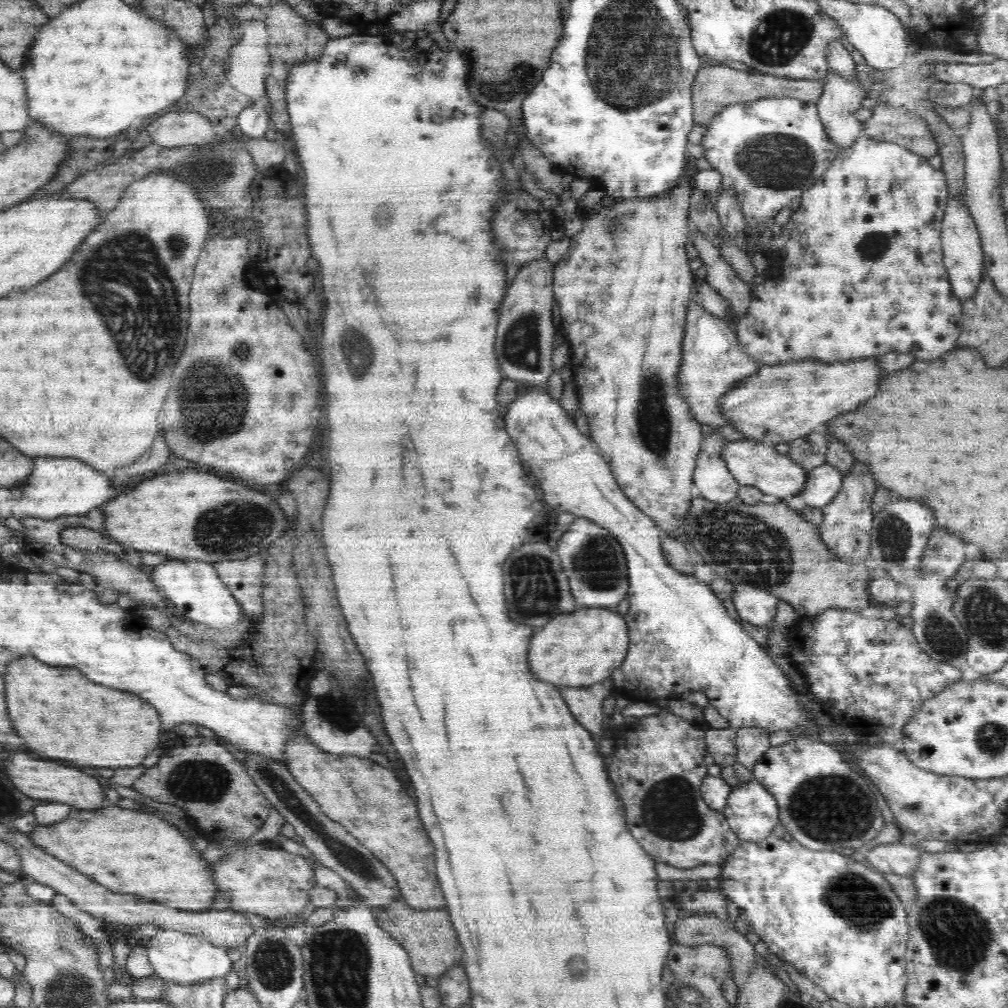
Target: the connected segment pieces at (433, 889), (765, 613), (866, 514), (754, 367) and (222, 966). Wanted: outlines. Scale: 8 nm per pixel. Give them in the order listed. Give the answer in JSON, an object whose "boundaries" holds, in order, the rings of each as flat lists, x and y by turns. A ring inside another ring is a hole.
{"boundaries":[[[294,729,291,733,287,734,287,740,283,744,283,754,286,755,287,766,289,771,293,774,293,777,298,781,298,784,302,786,304,790,307,790,310,793,310,796,319,804,322,808,322,812,325,813,326,817,330,817,332,820,338,821,338,824,341,824,352,836,357,837,362,846,370,849,370,852,375,855,375,857,382,861,384,866,388,867,388,870,394,875,395,882,398,883,399,894,401,895,402,901,410,904,412,908,415,909,445,909,447,902,445,896,443,895,443,890,441,889,439,880,437,879,437,872,435,869,435,848,431,843,429,833,420,832,418,826,422,826,420,818,418,818,418,810,416,810,416,802,406,794,404,786,396,780,396,776,392,772,388,772,386,768,378,766,378,763,374,764,374,761,370,758,356,758,355,756,336,756,335,754,328,754,327,752,322,752,319,748,316,748,314,744,311,743,309,737,302,731,302,729]],[[739,584,734,585,731,600,735,604,741,622,744,622,749,628,768,626,769,634,771,633,770,622,776,616,777,604,780,601,777,597,753,585]],[[855,461,844,476,840,486,840,492,834,496,830,504,822,508,824,519,822,525,822,539,829,546,830,553,834,553,836,558,848,564,864,563,869,558,871,550,871,530,873,528,873,518,870,504,872,496,876,492,876,484,866,466]],[[690,299,690,320,686,320,686,368,682,368,682,380,686,380,686,388,690,388,690,404,694,404,694,414,702,424,713,426,714,428,730,424,730,417,722,413,722,398,730,391,734,390,738,384,750,376,756,375,761,370,761,363,748,356,738,342,734,327,713,316,700,307,694,299]],[[160,929,156,936,145,942,145,947,154,976,178,984,190,985,217,977,226,978,233,968,226,948,214,946,210,941,196,934]]]}

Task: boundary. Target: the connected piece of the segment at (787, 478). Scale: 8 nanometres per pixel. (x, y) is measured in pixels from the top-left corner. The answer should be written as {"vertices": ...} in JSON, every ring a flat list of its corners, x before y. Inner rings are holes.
{"vertices":[[748,439,728,441,719,456,740,486,755,486,764,494,777,496,780,500,798,494,808,482,808,471,804,466,793,461,788,455,778,453,774,446,767,443]]}

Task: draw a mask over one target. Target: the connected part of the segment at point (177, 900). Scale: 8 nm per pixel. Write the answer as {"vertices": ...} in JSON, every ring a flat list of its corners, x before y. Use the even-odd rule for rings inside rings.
{"vertices":[[72,808,71,814,62,822,40,826,36,825,29,832,30,840,44,852,65,862,78,872,91,878,112,892,118,894,134,894,144,900,152,900,158,904,186,911,204,911,216,898,216,880,212,878,210,864,200,860,200,854,192,848,188,838,184,838,174,826,166,822,124,808,100,808,85,810]]}

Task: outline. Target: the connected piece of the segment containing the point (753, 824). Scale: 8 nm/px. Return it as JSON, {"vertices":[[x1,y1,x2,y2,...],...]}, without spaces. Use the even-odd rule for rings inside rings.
{"vertices":[[758,780,734,785,723,812,741,841,770,836,779,823,777,798]]}

